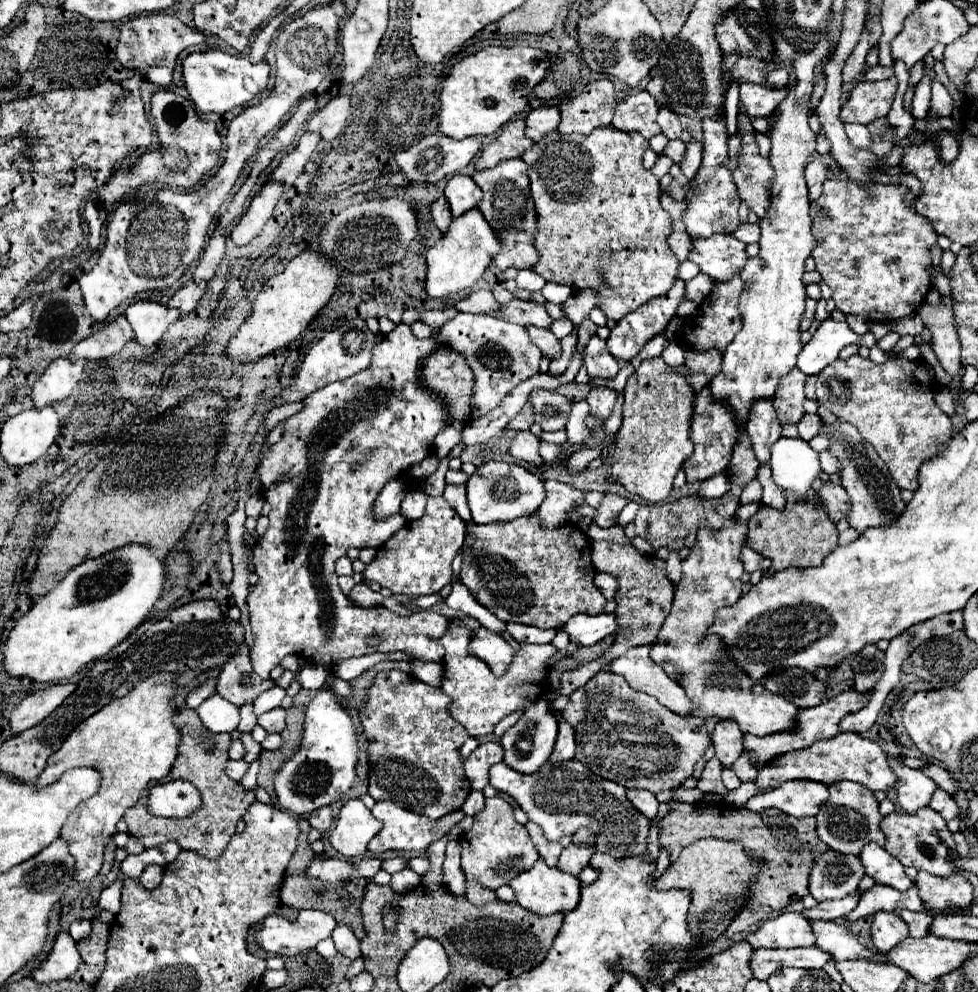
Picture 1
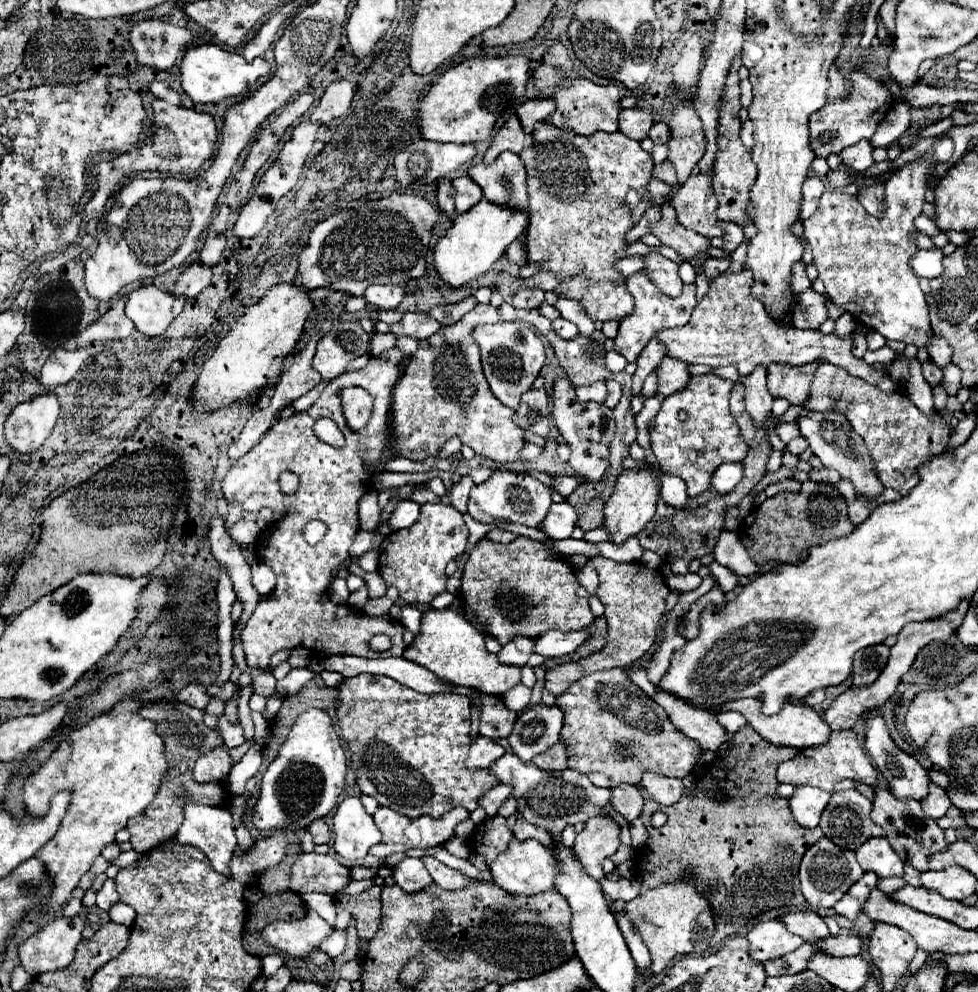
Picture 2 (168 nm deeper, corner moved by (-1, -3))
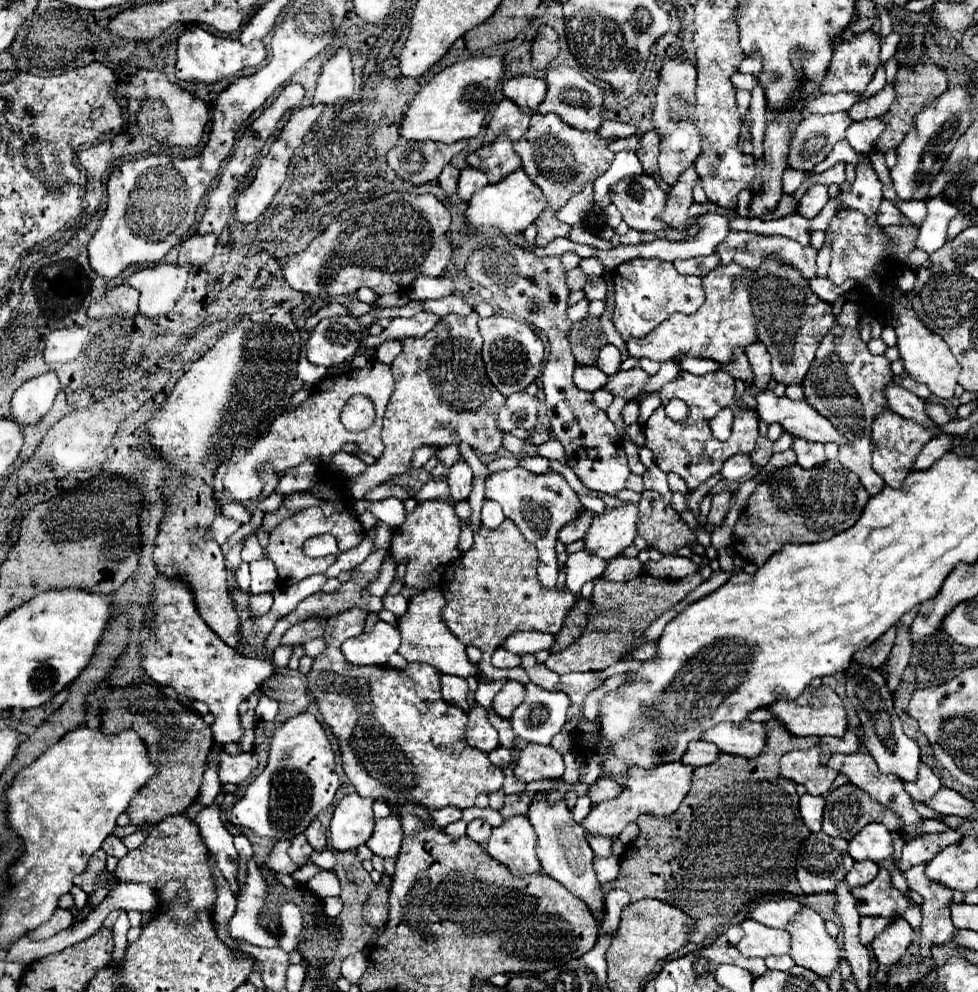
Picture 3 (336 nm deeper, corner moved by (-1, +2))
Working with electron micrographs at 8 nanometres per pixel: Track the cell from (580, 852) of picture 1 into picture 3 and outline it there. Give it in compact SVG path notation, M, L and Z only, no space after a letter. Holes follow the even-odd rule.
M665 762L653 770L645 770L639 766L631 768L627 774L629 776L627 786L621 792L621 796L617 796L615 800L597 804L589 812L589 816L581 822L585 834L587 836L607 836L607 838L611 838L611 842L615 842L617 836L623 832L623 828L629 822L637 820L637 816L641 812L649 812L649 814L657 814L657 816L673 814L691 788L691 774L693 774L693 768L685 766L681 762Z

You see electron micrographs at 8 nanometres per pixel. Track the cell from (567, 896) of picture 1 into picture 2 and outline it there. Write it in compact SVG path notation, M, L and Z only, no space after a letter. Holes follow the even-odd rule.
M511 839L509 841L509 849L505 849L503 853L499 853L499 859L495 863L489 865L489 871L493 875L493 881L503 887L509 893L521 893L521 895L535 895L541 891L549 891L555 887L555 861L553 855L549 853L547 847L543 847L539 841L535 839Z

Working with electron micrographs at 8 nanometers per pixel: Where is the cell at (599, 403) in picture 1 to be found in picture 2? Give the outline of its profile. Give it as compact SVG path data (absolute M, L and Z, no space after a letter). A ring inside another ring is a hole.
M595 381L591 385L575 387L575 393L577 393L579 401L597 401L597 403L603 403L605 397L607 397L607 387L605 387L605 381Z

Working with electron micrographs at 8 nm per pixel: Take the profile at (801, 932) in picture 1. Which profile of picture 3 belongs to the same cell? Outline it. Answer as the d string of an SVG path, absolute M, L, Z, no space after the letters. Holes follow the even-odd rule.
M755 920L741 924L745 936L739 942L739 952L747 958L767 958L771 954L787 954L791 948L791 934L787 930L775 930Z

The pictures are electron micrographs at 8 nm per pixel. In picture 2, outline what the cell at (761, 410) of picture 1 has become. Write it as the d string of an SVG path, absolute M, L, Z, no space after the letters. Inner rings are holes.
M759 367L753 369L753 373L749 373L747 377L743 377L747 413L753 417L753 423L759 427L767 427L771 415L771 403L773 403L773 397L767 391L765 373L767 373L765 367Z

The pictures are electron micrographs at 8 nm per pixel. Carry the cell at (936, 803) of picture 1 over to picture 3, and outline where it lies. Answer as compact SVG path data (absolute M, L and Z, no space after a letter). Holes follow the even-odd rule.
M923 762L919 766L917 780L915 782L903 782L903 784L905 784L907 792L911 794L911 798L917 800L917 802L921 802L921 804L925 804L927 800L931 800L941 790L939 776L935 776L935 772L929 766L925 766Z

